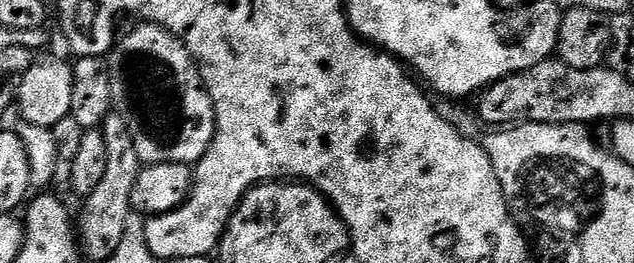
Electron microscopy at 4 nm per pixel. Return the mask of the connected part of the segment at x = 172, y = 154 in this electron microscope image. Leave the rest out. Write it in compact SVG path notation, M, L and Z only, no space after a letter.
M146 22L140 25L114 43L107 60L110 67L125 62L135 83L135 88L126 86L126 92L133 93L133 97L121 99L117 112L123 117L140 163L196 164L213 140L213 102L184 42L161 26Z

